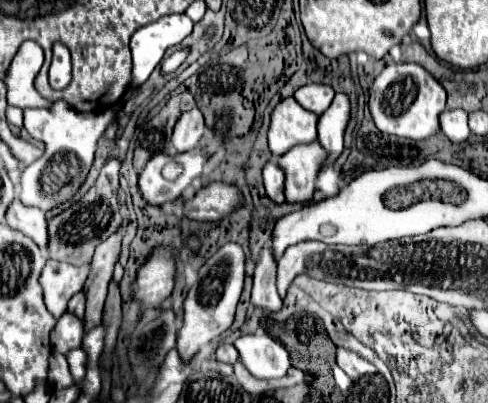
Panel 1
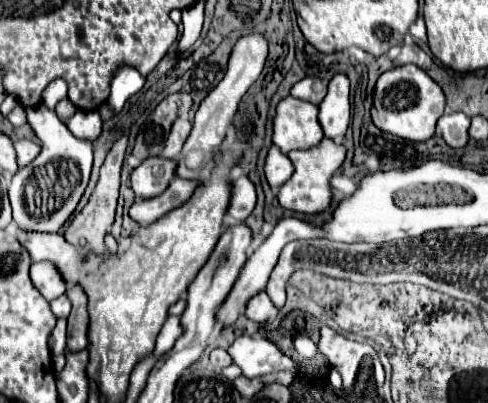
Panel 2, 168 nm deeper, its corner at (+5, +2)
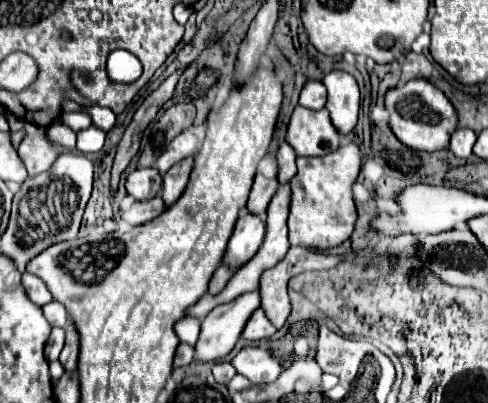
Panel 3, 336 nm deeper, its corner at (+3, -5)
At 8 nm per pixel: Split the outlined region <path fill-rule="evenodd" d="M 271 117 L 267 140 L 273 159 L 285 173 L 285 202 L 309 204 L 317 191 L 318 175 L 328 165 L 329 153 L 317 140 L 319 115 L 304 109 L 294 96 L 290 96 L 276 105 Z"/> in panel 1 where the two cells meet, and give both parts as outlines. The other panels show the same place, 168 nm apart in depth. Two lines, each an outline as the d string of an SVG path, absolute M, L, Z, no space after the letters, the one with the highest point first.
M294 96L280 101L271 117L267 140L273 159L285 155L296 145L317 140L319 115L304 109Z
M316 140L296 145L276 159L285 173L286 203L309 204L313 201L318 175L328 165L328 156Z

